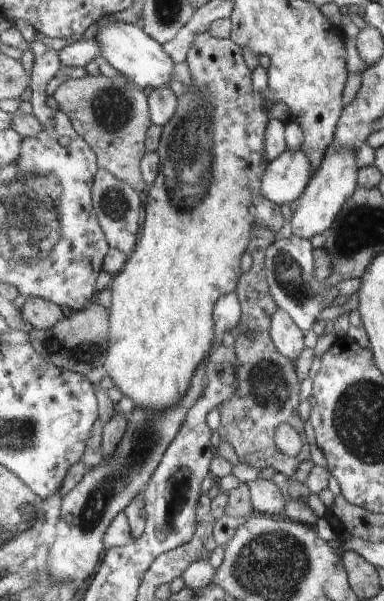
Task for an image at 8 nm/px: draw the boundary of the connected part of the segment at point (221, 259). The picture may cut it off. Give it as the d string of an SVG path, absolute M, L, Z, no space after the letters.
M210 31L198 33L188 55L186 56L189 77L192 81L186 87L178 87L178 105L170 121L164 125L158 151L160 159L160 169L154 179L154 183L149 187L148 192L143 195L143 216L139 232L139 238L134 248L134 253L127 258L120 272L113 276L111 288L113 291L113 302L110 308L112 315L112 347L110 355L106 361L106 371L114 380L118 391L122 395L132 399L135 407L142 409L170 409L180 403L180 399L186 396L188 389L191 388L191 381L195 377L195 370L210 355L212 343L214 343L214 322L212 319L212 307L223 295L232 293L239 287L238 269L240 269L240 257L244 249L248 249L251 241L255 239L256 226L268 227L273 232L278 233L276 225L282 225L284 217L281 205L272 203L269 198L264 197L263 177L267 175L269 162L267 159L267 129L269 128L269 113L273 105L279 102L276 91L268 86L265 90L254 90L250 69L242 57L242 48L230 37L218 38Z

